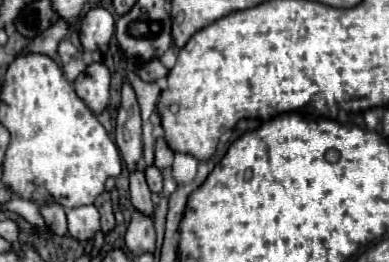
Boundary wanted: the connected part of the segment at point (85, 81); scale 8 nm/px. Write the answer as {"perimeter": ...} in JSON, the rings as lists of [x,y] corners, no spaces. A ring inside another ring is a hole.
{"perimeter":[[[93,62],[75,80],[75,92],[85,102],[85,106],[99,116],[109,104],[109,70],[105,64]]]}

